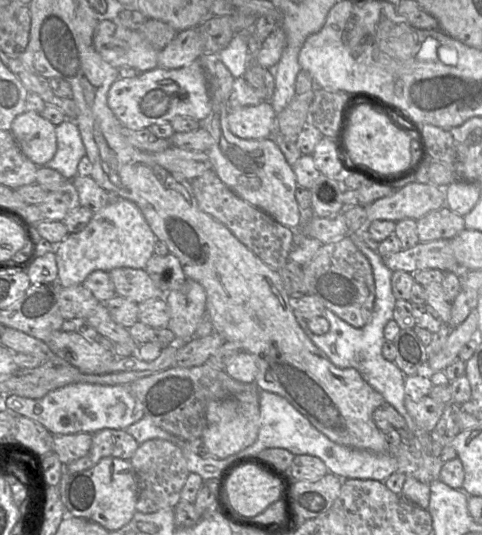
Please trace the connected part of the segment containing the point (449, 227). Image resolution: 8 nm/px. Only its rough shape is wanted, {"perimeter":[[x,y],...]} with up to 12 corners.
{"perimeter":[[447,206],[417,220],[420,242],[452,240],[464,217]]}

